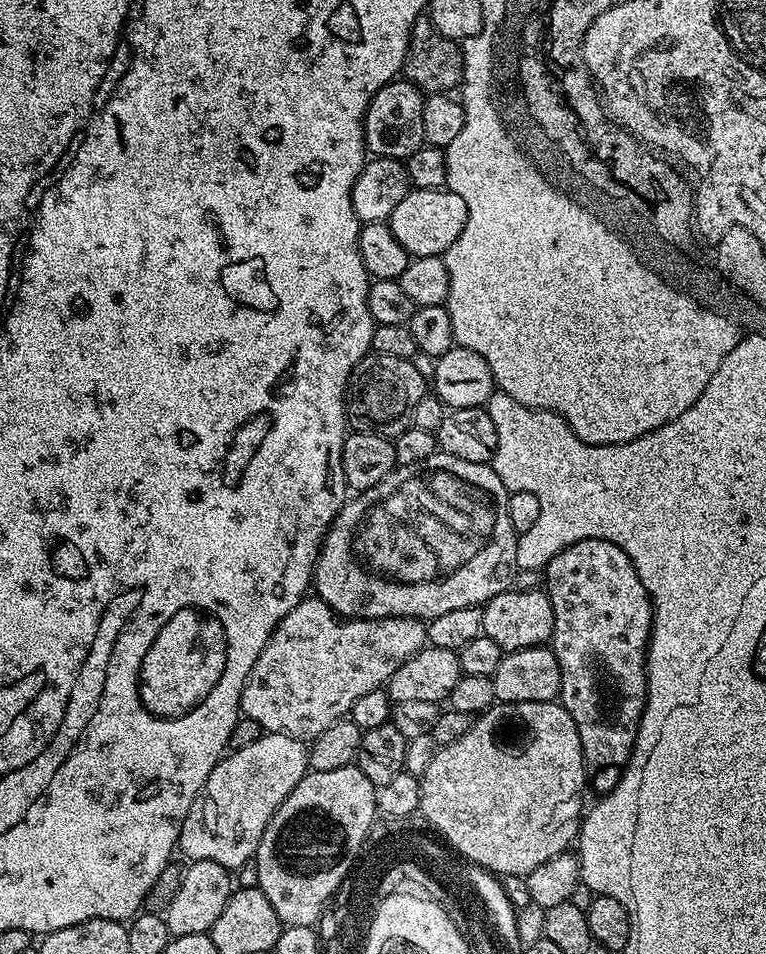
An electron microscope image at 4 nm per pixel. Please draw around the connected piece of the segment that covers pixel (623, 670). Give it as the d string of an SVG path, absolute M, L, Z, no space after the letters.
M580 540L571 552L562 552L548 563L546 591L554 610L554 630L550 647L558 658L562 674L559 703L574 718L582 742L585 761L600 768L627 765L636 747L636 729L644 712L648 674L646 657L652 634L652 598L630 558L618 546L605 540Z

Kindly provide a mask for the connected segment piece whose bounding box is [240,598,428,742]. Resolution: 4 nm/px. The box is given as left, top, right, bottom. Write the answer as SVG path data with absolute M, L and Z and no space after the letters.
M305 598L301 600L298 606L294 606L294 610L290 610L290 614L286 614L286 618L276 627L272 637L268 639L268 644L262 650L258 662L252 668L252 673L250 673L248 680L244 683L242 698L240 699L241 713L245 717L249 716L260 727L260 730L263 730L265 733L277 732L278 734L286 734L295 740L311 742L326 730L330 730L330 726L334 726L338 721L345 719L351 713L355 703L358 702L358 698L362 698L364 694L368 694L376 689L383 689L387 685L389 678L394 674L394 670L398 670L398 666L402 666L415 652L419 652L421 648L425 647L427 639L428 629L425 621L417 617L383 616L377 620L345 618L339 612L335 612L325 600Z

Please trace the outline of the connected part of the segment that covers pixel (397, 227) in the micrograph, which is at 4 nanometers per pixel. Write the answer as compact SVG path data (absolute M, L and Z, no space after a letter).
M412 188L395 207L390 219L394 238L412 258L440 258L462 234L468 221L466 202L444 188Z

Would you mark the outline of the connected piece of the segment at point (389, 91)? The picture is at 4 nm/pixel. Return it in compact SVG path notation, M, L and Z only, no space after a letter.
M397 78L391 80L374 98L364 116L364 143L373 157L384 157L401 162L407 161L418 149L425 147L424 102L426 96L411 80Z

